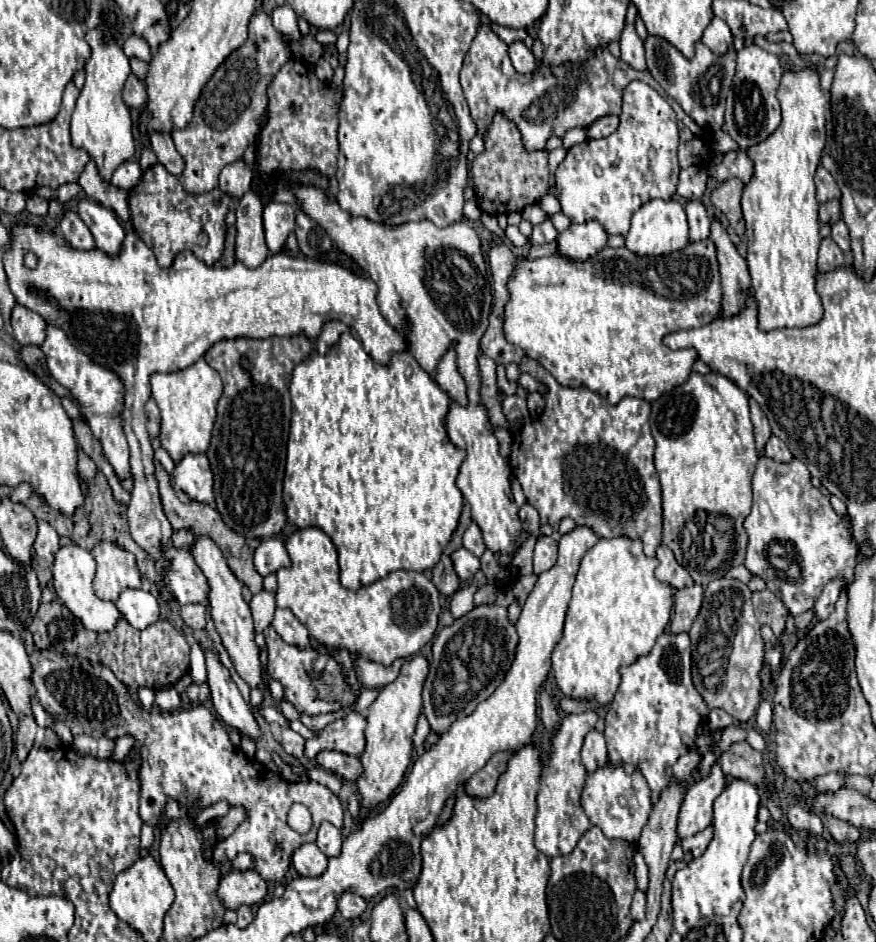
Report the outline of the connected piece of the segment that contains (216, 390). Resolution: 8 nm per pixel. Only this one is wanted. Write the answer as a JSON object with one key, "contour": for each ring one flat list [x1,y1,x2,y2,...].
{"contour":[[203,358,185,370,151,376,151,396,161,410,159,440,175,464,177,460,181,460,181,456,189,452,207,452,213,432,213,420,217,416,217,400,221,398,221,388,223,386,219,374]]}

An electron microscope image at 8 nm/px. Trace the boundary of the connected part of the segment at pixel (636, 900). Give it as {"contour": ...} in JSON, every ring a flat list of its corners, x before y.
{"contour":[[635,890,635,894,633,894,631,916,633,916,635,920,643,920,643,918,645,918,645,894,643,894,641,890]]}

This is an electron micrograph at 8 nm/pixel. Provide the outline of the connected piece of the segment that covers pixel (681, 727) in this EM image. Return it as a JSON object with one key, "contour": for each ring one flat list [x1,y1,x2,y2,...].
{"contour":[[661,634,647,656,621,668,621,684,613,704,605,714,605,740,611,764,621,764,625,772,641,768,653,804,661,788,673,780,673,764,695,748,697,728,709,716,709,706,701,700,691,680,691,646,687,634]]}

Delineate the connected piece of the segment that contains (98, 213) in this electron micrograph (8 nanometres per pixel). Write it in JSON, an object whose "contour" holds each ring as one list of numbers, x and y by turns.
{"contour":[[81,200,79,202,79,216,91,230,97,248,105,252,107,256,117,256,121,252,121,244,125,240,125,230,121,228,121,222,117,220,115,212,93,202,93,200]]}

